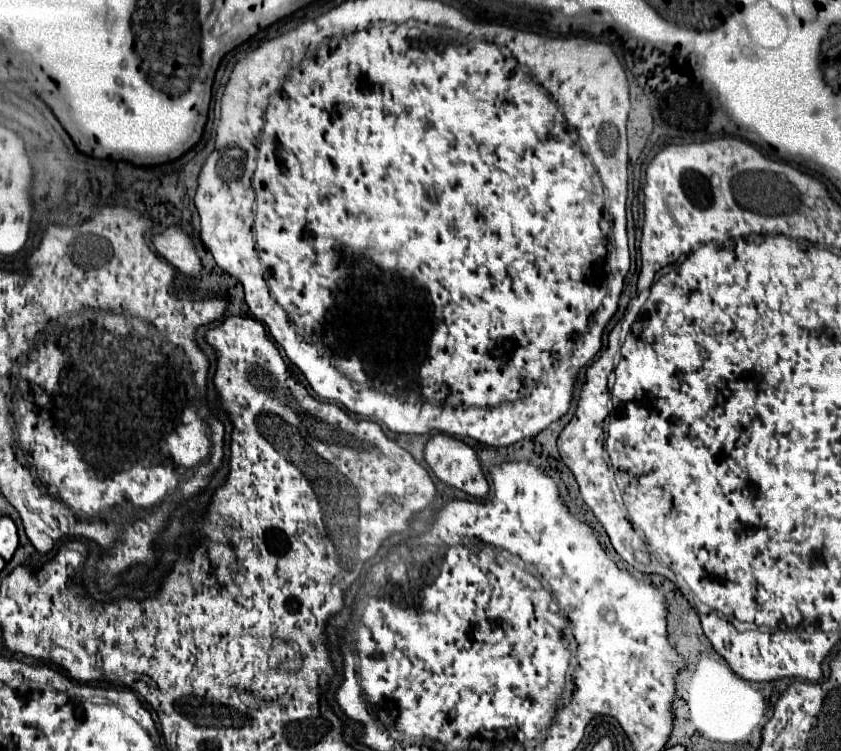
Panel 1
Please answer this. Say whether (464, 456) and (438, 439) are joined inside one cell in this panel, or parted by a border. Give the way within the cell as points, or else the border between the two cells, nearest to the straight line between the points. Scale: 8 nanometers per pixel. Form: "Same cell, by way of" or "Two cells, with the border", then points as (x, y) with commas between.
Same cell, by way of (451, 452)

